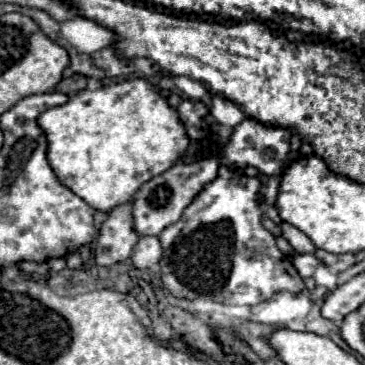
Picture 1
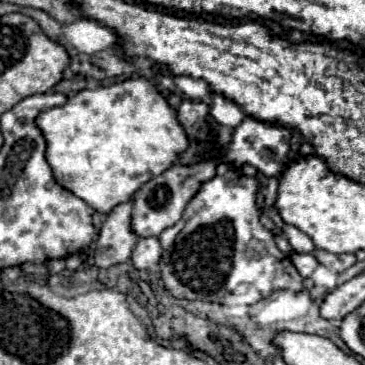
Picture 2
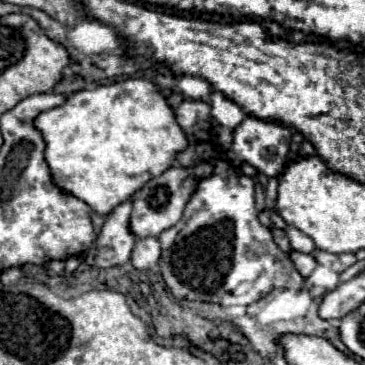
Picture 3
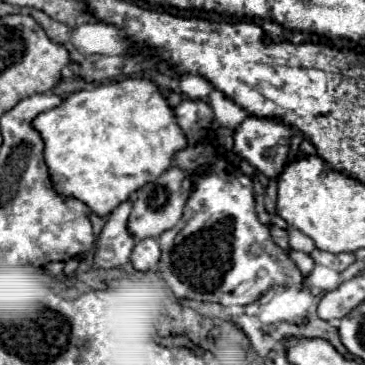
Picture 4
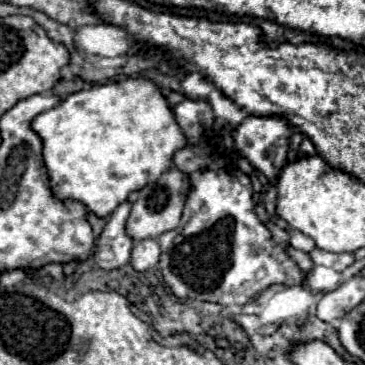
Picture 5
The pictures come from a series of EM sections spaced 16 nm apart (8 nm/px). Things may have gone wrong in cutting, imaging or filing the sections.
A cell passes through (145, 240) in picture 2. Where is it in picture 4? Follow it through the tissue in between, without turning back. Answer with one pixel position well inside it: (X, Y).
(147, 252)

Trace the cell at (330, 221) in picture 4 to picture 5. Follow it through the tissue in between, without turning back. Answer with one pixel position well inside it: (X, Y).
(340, 214)

